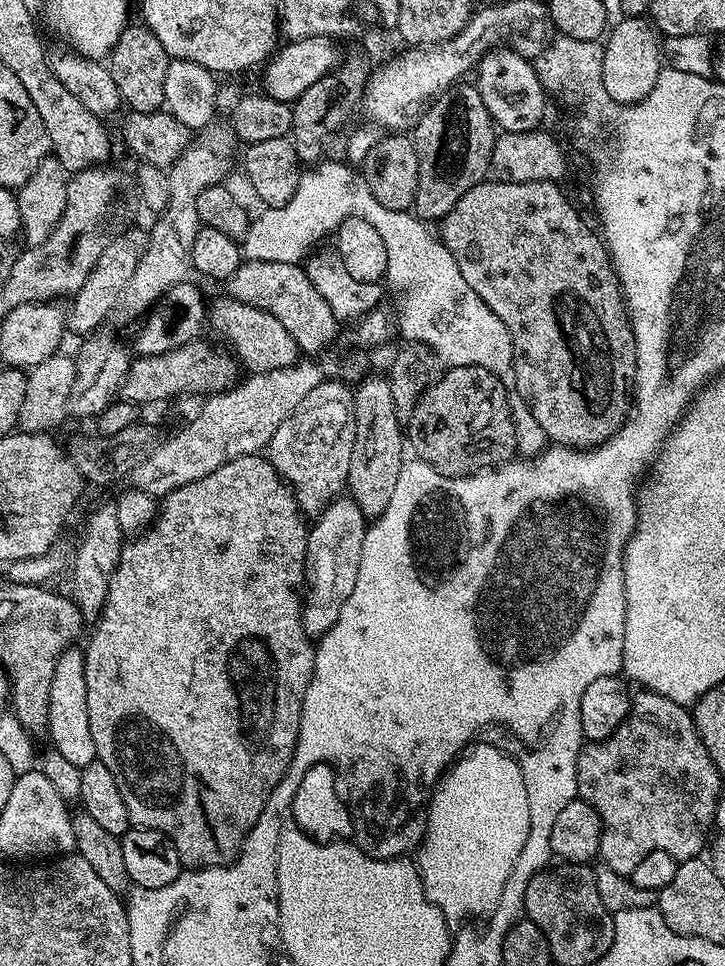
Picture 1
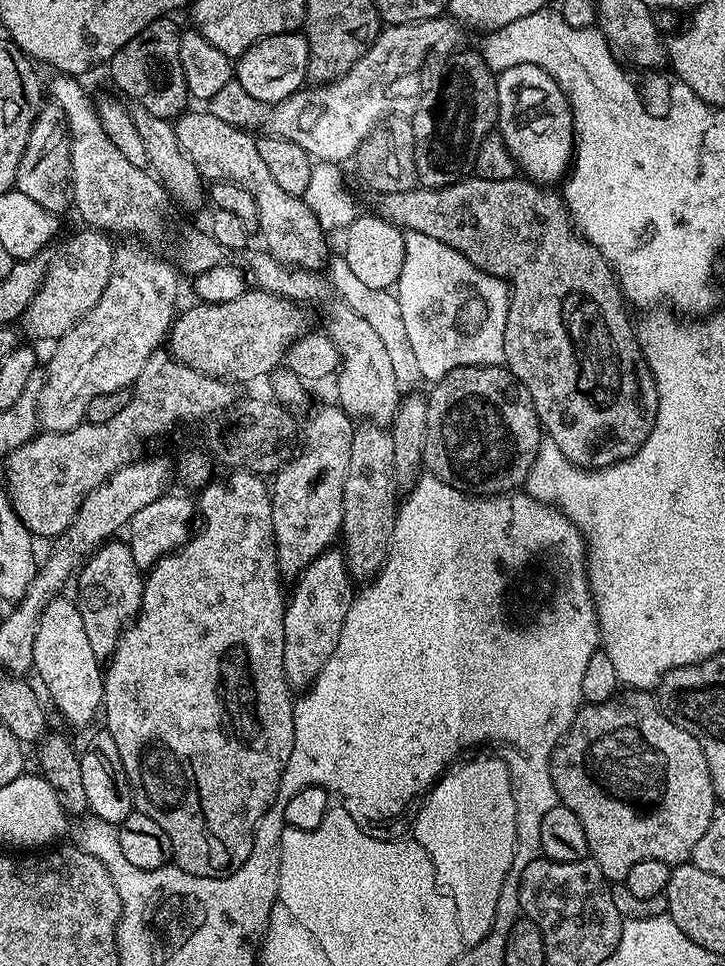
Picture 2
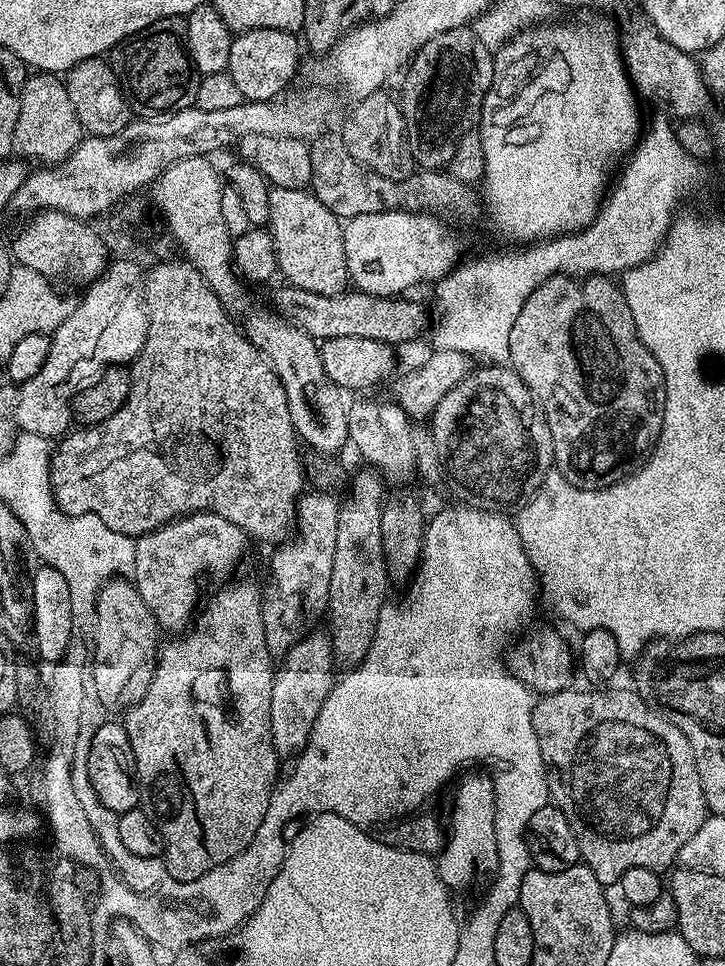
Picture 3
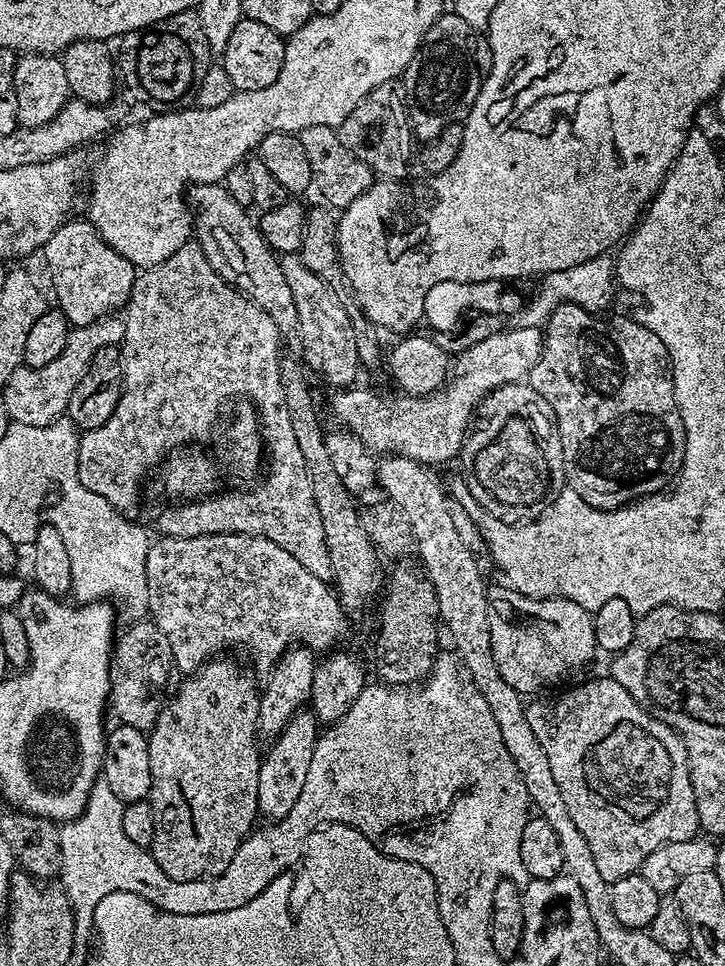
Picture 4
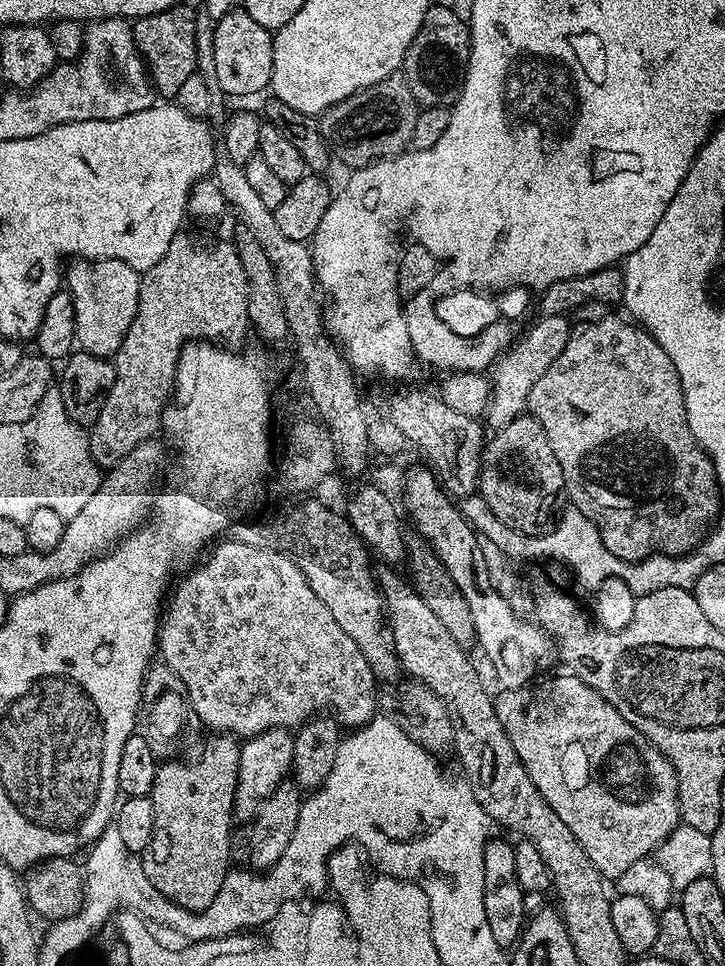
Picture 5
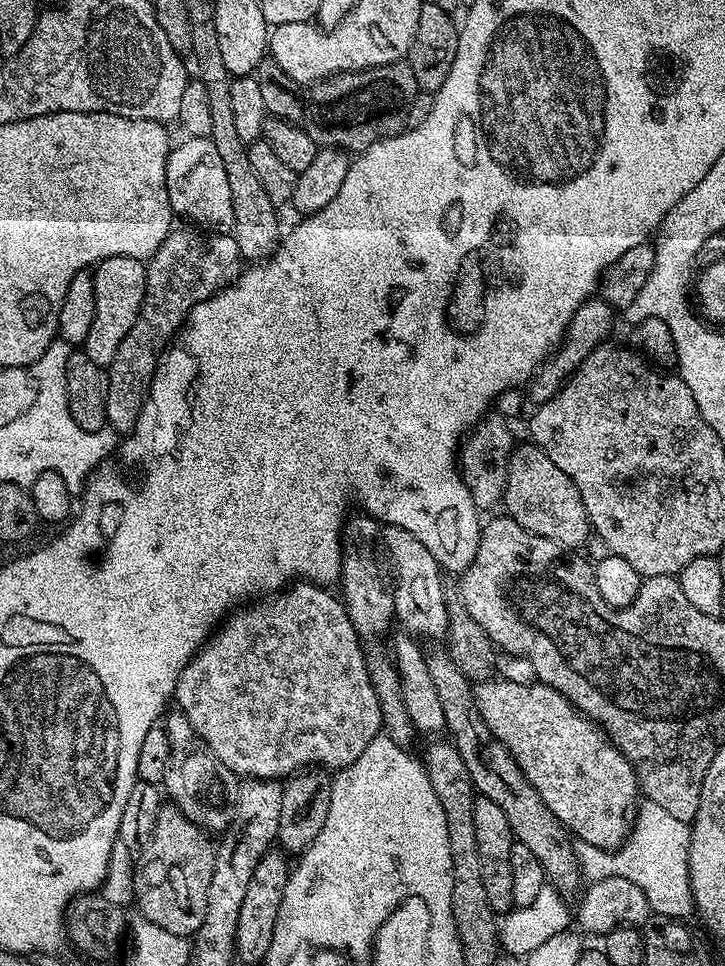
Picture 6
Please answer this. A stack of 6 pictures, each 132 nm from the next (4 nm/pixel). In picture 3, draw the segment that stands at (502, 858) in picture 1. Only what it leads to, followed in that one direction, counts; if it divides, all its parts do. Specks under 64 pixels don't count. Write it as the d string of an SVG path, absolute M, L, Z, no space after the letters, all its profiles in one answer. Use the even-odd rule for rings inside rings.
M470 774L468 778L463 777L459 784L460 786L456 790L456 794L454 796L454 800L452 802L452 808L450 810L450 826L448 825L448 835L445 841L444 847L441 849L437 859L437 868L439 870L439 876L442 878L445 885L449 887L449 889L456 890L456 888L462 888L468 885L476 876L478 872L489 872L497 865L498 858L497 858L497 842L496 842L496 835L494 834L494 826L496 825L497 818L496 818L496 793L495 793L495 783L491 777L487 775L484 776L472 776L476 774Z

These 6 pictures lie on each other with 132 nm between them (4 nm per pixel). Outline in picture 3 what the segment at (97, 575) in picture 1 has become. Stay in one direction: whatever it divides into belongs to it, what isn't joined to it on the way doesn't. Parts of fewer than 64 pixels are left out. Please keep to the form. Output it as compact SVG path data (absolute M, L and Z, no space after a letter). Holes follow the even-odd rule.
M113 578L103 584L96 596L96 649L92 655L94 683L98 686L98 698L102 698L105 709L133 708L146 690L150 690L150 682L156 673L158 663L158 643L156 644L158 625L150 606L142 602L142 594L138 594L135 583L128 578Z

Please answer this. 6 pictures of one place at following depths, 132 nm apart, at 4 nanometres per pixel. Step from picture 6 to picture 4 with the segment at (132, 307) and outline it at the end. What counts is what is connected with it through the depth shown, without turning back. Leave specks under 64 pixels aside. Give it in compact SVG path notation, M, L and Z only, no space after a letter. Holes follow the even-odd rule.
M69 219L58 230L54 230L52 237L44 244L42 257L44 256L44 264L52 275L52 288L56 291L57 302L60 303L57 304L58 311L66 317L69 325L81 328L103 316L119 313L127 305L138 269L111 248L87 219L76 219Z

